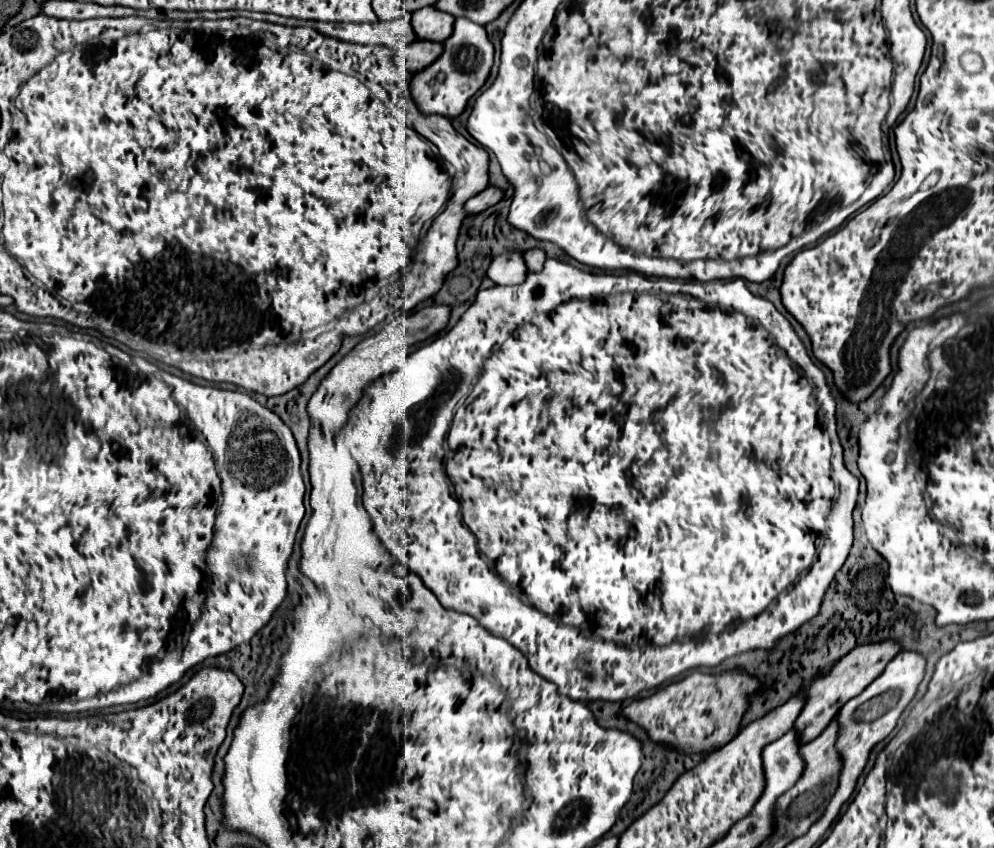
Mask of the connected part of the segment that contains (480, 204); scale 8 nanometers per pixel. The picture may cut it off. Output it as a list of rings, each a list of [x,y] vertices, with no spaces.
[[[488,187],[488,189],[484,189],[482,193],[478,193],[476,197],[468,199],[466,211],[468,211],[470,215],[476,215],[476,213],[480,213],[480,211],[484,211],[484,209],[496,205],[502,197],[504,197],[504,191],[502,191],[502,189],[498,189],[498,187]]]

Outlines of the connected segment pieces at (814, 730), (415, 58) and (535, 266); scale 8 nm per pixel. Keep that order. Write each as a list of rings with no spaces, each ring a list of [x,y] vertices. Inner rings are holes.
[[[894,639],[858,645],[846,657],[836,661],[836,665],[832,665],[832,669],[826,673],[826,677],[812,681],[806,687],[808,689],[806,691],[806,705],[794,725],[794,729],[800,731],[800,741],[808,743],[814,737],[818,737],[824,731],[824,727],[832,721],[832,717],[840,711],[840,705],[844,705],[844,701],[850,701],[852,697],[860,695],[876,677],[880,677],[880,673],[888,665],[888,661],[892,661],[892,657],[896,657],[900,651],[902,651],[902,647]]]
[[[414,41],[412,45],[394,51],[394,61],[396,65],[410,69],[412,73],[418,73],[420,69],[424,69],[424,65],[432,65],[432,61],[440,57],[440,49],[444,49],[442,43]]]
[[[530,249],[524,253],[524,259],[528,265],[528,271],[538,271],[546,261],[546,251],[544,249]]]

